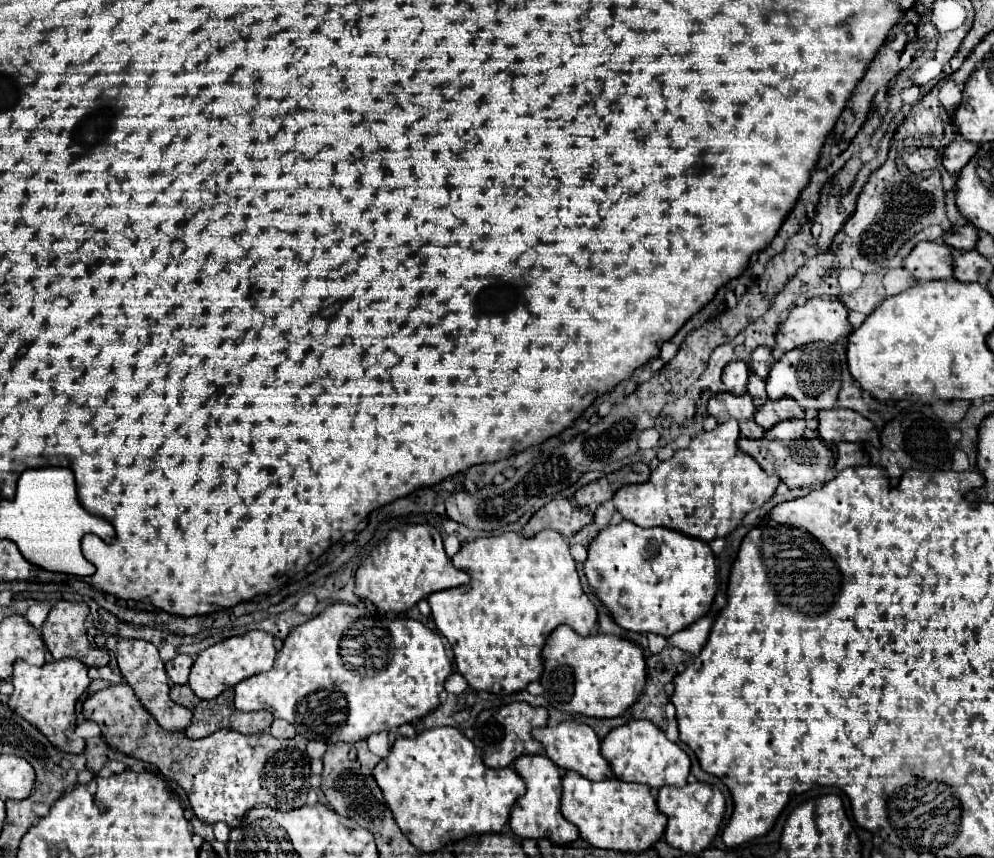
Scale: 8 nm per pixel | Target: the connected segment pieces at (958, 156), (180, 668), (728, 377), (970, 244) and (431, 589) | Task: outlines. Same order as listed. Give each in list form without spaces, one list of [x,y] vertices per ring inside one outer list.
[[[954,139],[946,149],[944,149],[944,155],[942,155],[942,165],[948,173],[952,175],[958,175],[960,169],[970,161],[970,157],[976,153],[976,145],[972,145],[970,141],[964,141],[964,139]]]
[[[178,655],[172,661],[166,663],[166,673],[176,685],[186,685],[188,683],[188,673],[192,669],[192,657],[190,655]]]
[[[732,361],[724,367],[722,373],[722,383],[726,385],[726,389],[734,395],[742,395],[746,391],[746,383],[750,377],[750,369],[744,361]]]
[[[964,225],[964,227],[952,227],[950,231],[944,233],[944,243],[952,249],[960,251],[970,251],[974,249],[978,241],[978,229],[974,225]]]
[[[402,525],[392,529],[388,537],[356,569],[354,593],[360,599],[372,601],[382,611],[402,613],[436,591],[460,587],[468,581],[468,573],[456,569],[446,557],[442,537],[432,525]]]

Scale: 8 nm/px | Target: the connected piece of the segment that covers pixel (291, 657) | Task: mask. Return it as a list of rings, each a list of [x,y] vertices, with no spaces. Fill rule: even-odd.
[[[334,603],[334,605],[328,605],[320,615],[308,619],[306,623],[294,627],[290,631],[290,635],[286,637],[284,641],[284,647],[278,651],[276,655],[276,661],[274,661],[274,667],[266,673],[258,673],[242,683],[236,685],[234,689],[234,705],[238,711],[270,711],[276,719],[284,719],[288,723],[292,723],[296,727],[296,733],[306,737],[306,739],[320,739],[320,741],[326,741],[326,743],[338,743],[338,741],[344,741],[344,743],[356,743],[356,741],[362,741],[362,739],[368,739],[370,735],[374,733],[380,733],[380,731],[390,731],[392,727],[400,727],[404,723],[412,723],[416,719],[422,719],[426,717],[428,713],[432,713],[440,699],[438,695],[444,691],[444,681],[446,677],[452,673],[452,661],[446,653],[446,645],[444,645],[444,639],[432,631],[428,631],[420,621],[416,619],[408,619],[408,617],[368,617],[368,611],[364,609],[358,609],[356,605],[348,605],[348,603]]]

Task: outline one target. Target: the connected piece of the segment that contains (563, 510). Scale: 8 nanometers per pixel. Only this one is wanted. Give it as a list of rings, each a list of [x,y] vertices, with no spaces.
[[[556,497],[532,515],[532,519],[522,529],[522,535],[532,537],[544,529],[554,529],[564,537],[572,537],[590,523],[592,513],[588,507],[574,507],[568,499]]]

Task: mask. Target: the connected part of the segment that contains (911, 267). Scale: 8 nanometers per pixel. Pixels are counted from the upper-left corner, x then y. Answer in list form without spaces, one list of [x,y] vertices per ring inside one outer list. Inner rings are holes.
[[[920,241],[908,257],[904,257],[902,265],[914,275],[918,281],[930,279],[950,279],[952,277],[952,255],[944,243]]]

